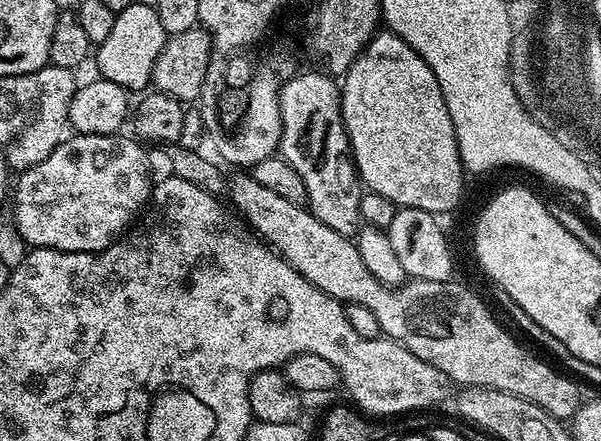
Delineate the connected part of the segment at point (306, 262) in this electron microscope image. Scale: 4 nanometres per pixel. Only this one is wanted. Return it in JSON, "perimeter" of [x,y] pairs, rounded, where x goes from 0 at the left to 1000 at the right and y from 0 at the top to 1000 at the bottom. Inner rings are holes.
{"perimeter":[[[404,388],[396,392],[401,392],[396,397],[396,401],[386,404],[386,399],[383,399],[379,404],[378,444],[381,442],[383,451],[388,454],[391,463],[394,463],[396,478],[401,481],[411,499],[414,499],[416,515],[413,512],[413,517],[419,522],[423,531],[428,531],[433,540],[438,540],[443,549],[446,549],[453,562],[459,565],[461,571],[466,574],[469,583],[473,583],[478,596],[484,596],[484,605],[491,605],[491,615],[498,615],[498,624],[504,624],[524,651],[536,655],[546,673],[556,673],[559,683],[569,687],[587,685],[591,689],[602,689],[604,696],[616,698],[617,705],[624,710],[624,721],[631,728],[631,741],[634,744],[634,753],[639,757],[639,762],[651,764],[654,771],[667,776],[669,782],[676,782],[677,789],[682,791],[682,796],[686,796],[691,805],[697,805],[697,814],[704,814],[704,823],[717,823],[717,832],[729,837],[732,846],[735,846],[737,853],[749,866],[762,864],[762,875],[799,878],[804,882],[829,882],[830,887],[844,887],[850,896],[869,900],[884,914],[890,914],[897,923],[903,923],[903,932],[910,932],[917,943],[928,950],[952,948],[953,939],[960,934],[960,921],[968,916],[970,909],[970,898],[967,900],[965,887],[960,884],[960,873],[957,868],[960,864],[955,862],[952,853],[942,850],[943,855],[938,855],[937,848],[925,846],[925,841],[920,839],[910,821],[899,819],[899,814],[894,810],[885,810],[885,805],[880,803],[879,796],[874,794],[872,787],[867,785],[865,778],[860,776],[859,769],[854,766],[852,760],[847,757],[845,751],[840,748],[839,741],[834,739],[817,712],[814,712],[812,696],[807,694],[805,687],[785,664],[784,658],[772,655],[772,651],[767,646],[754,646],[755,639],[752,635],[697,637],[692,633],[681,633],[676,635],[672,644],[659,651],[636,646],[626,635],[626,630],[619,626],[619,621],[614,619],[611,605],[604,596],[604,587],[599,583],[596,558],[589,553],[582,540],[571,535],[564,524],[551,524],[551,515],[544,515],[537,506],[531,506],[531,497],[524,497],[524,488],[514,481],[512,472],[509,472],[506,463],[493,465],[491,460],[484,460],[478,451],[471,451],[471,442],[458,442],[458,433],[444,433],[444,424],[433,420],[419,397],[413,397]]]}

